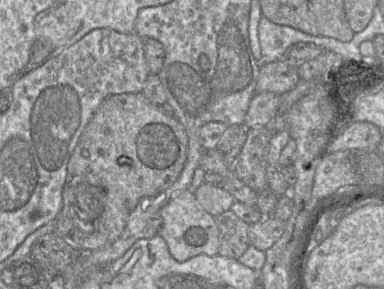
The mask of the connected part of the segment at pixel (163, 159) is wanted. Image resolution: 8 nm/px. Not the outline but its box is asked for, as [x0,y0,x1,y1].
[54,92,187,252]

